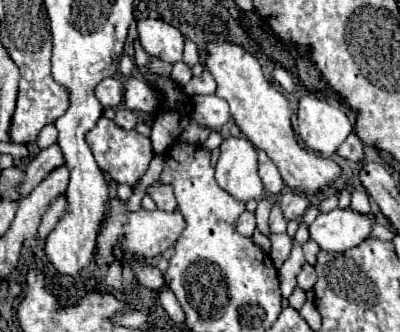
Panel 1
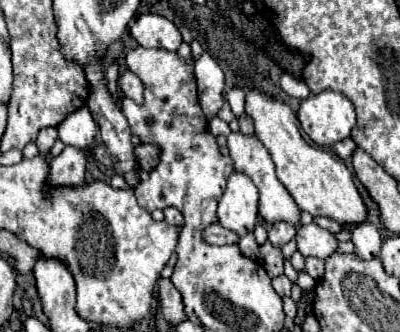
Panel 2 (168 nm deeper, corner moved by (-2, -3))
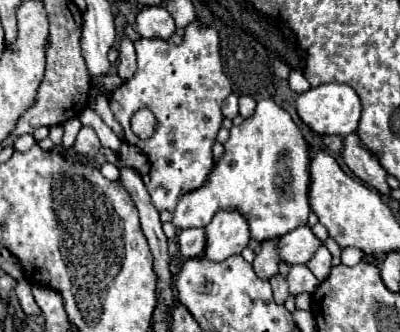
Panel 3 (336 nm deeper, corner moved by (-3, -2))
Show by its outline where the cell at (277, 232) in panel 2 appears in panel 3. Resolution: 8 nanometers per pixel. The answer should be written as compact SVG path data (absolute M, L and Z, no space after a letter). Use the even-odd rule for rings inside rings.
M270 239L270 241L264 241L262 243L260 253L252 261L252 267L254 267L254 273L260 279L266 279L268 281L270 275L276 275L278 273L278 263L280 263L280 257L278 257L278 251L276 251L276 241Z

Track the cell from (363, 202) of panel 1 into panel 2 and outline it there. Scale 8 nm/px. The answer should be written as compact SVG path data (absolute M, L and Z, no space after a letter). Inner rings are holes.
M363 220L361 224L357 224L353 228L351 240L355 244L355 256L357 258L369 260L369 258L375 258L379 254L381 236L379 236L379 230L369 220Z

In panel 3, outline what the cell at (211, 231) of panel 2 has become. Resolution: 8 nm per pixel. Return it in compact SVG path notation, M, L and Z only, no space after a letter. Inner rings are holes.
M186 229L178 233L178 249L182 259L200 257L206 245L206 233L204 229Z

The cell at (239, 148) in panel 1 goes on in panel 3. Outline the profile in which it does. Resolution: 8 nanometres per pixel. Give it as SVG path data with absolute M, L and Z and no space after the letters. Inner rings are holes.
M218 211L212 223L206 227L206 251L202 257L212 263L224 261L232 255L242 253L250 241L250 231L244 215L238 211Z

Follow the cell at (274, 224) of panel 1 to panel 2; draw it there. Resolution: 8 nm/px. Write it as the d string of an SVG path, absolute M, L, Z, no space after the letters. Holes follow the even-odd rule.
M265 242L261 248L259 248L259 258L265 266L265 270L269 272L271 278L283 274L283 254L281 254L281 248L273 248L273 244Z

